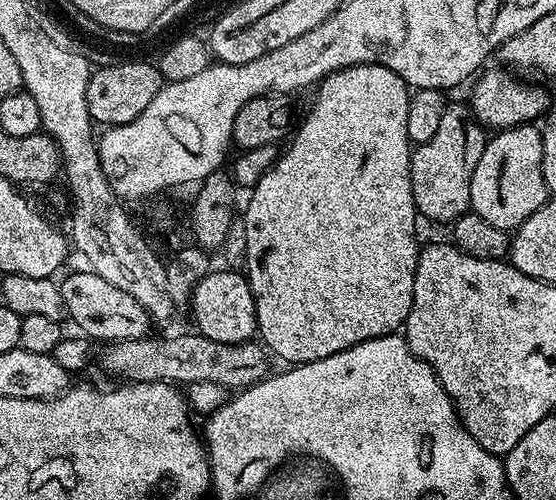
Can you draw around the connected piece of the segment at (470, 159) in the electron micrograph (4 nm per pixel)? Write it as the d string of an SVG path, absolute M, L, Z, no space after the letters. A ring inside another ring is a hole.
M467 102L445 106L438 133L428 143L419 144L412 153L410 179L414 189L417 212L436 223L451 225L463 215L469 214L470 181L474 177L474 165L482 157L486 142L486 131L473 115ZM485 134L485 135L484 135Z

